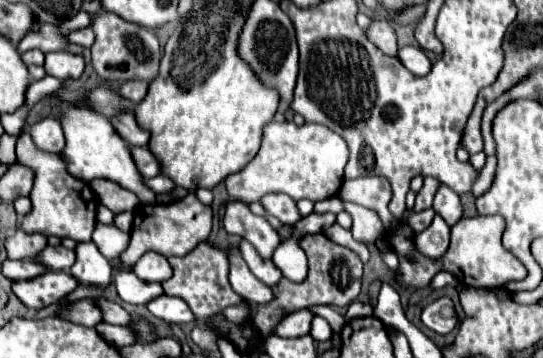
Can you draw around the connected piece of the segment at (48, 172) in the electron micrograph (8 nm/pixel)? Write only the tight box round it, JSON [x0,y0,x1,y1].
[17,132,97,240]

